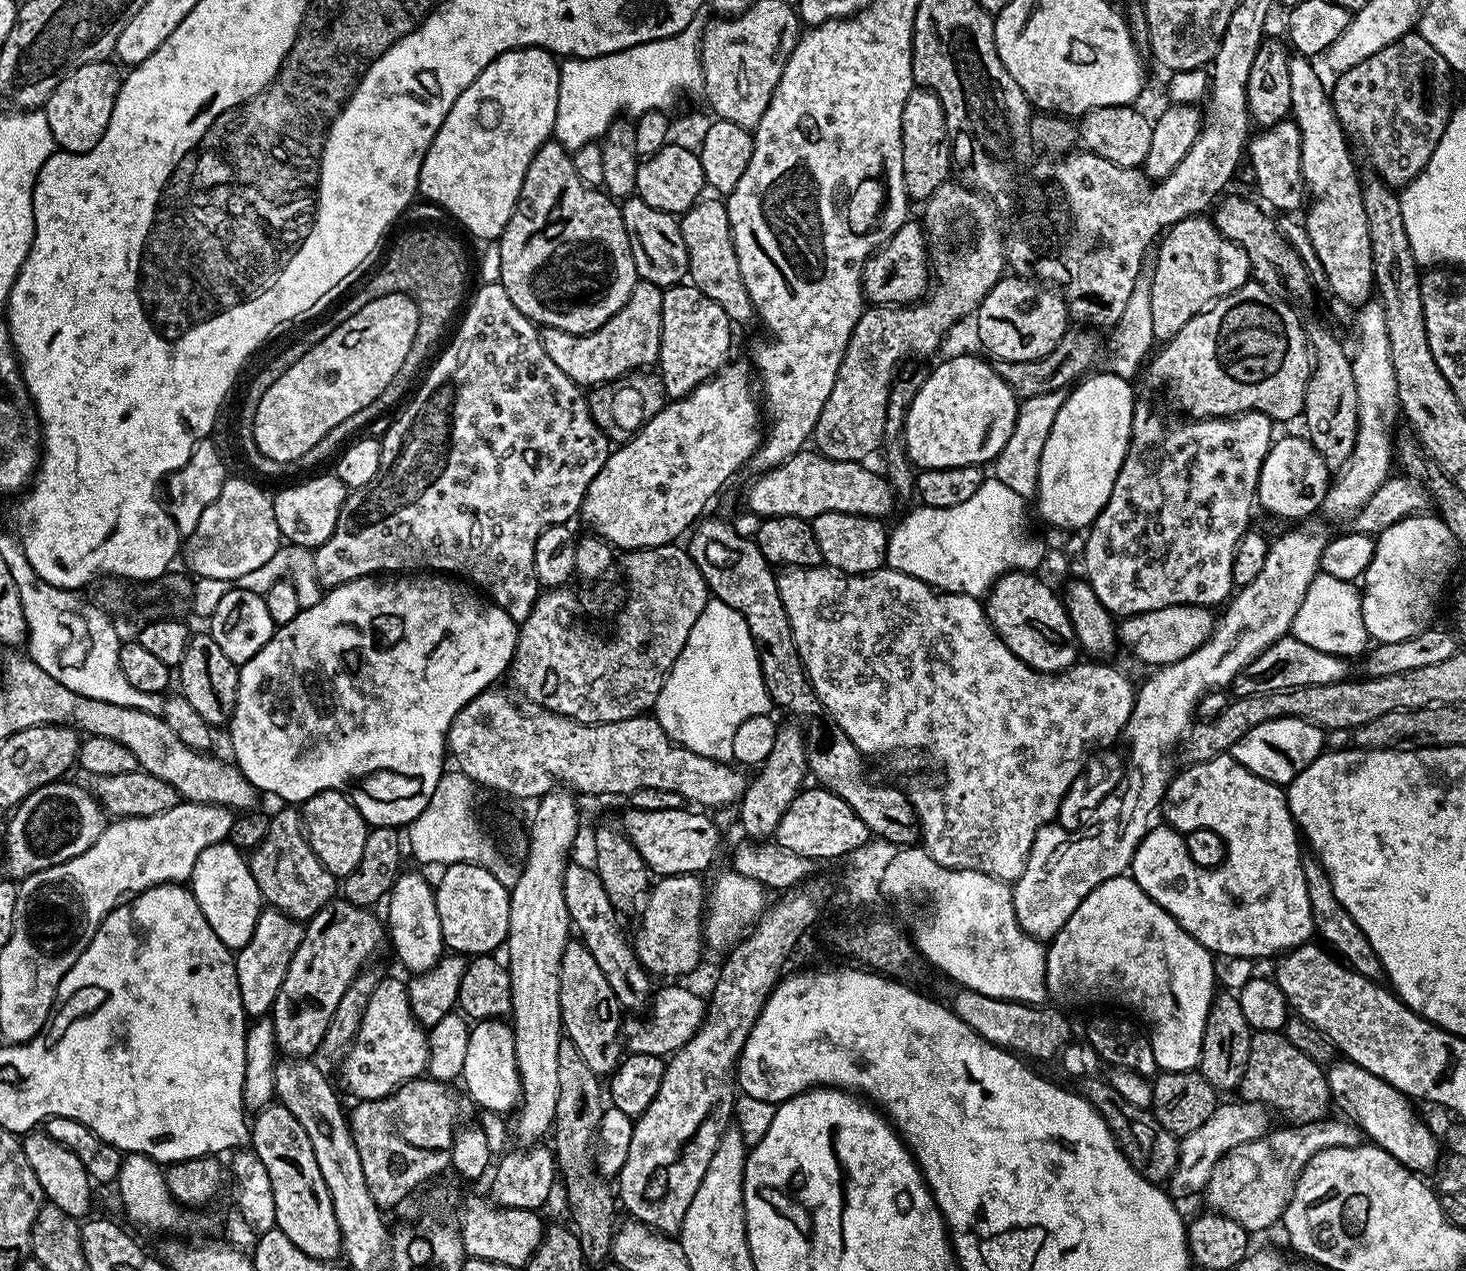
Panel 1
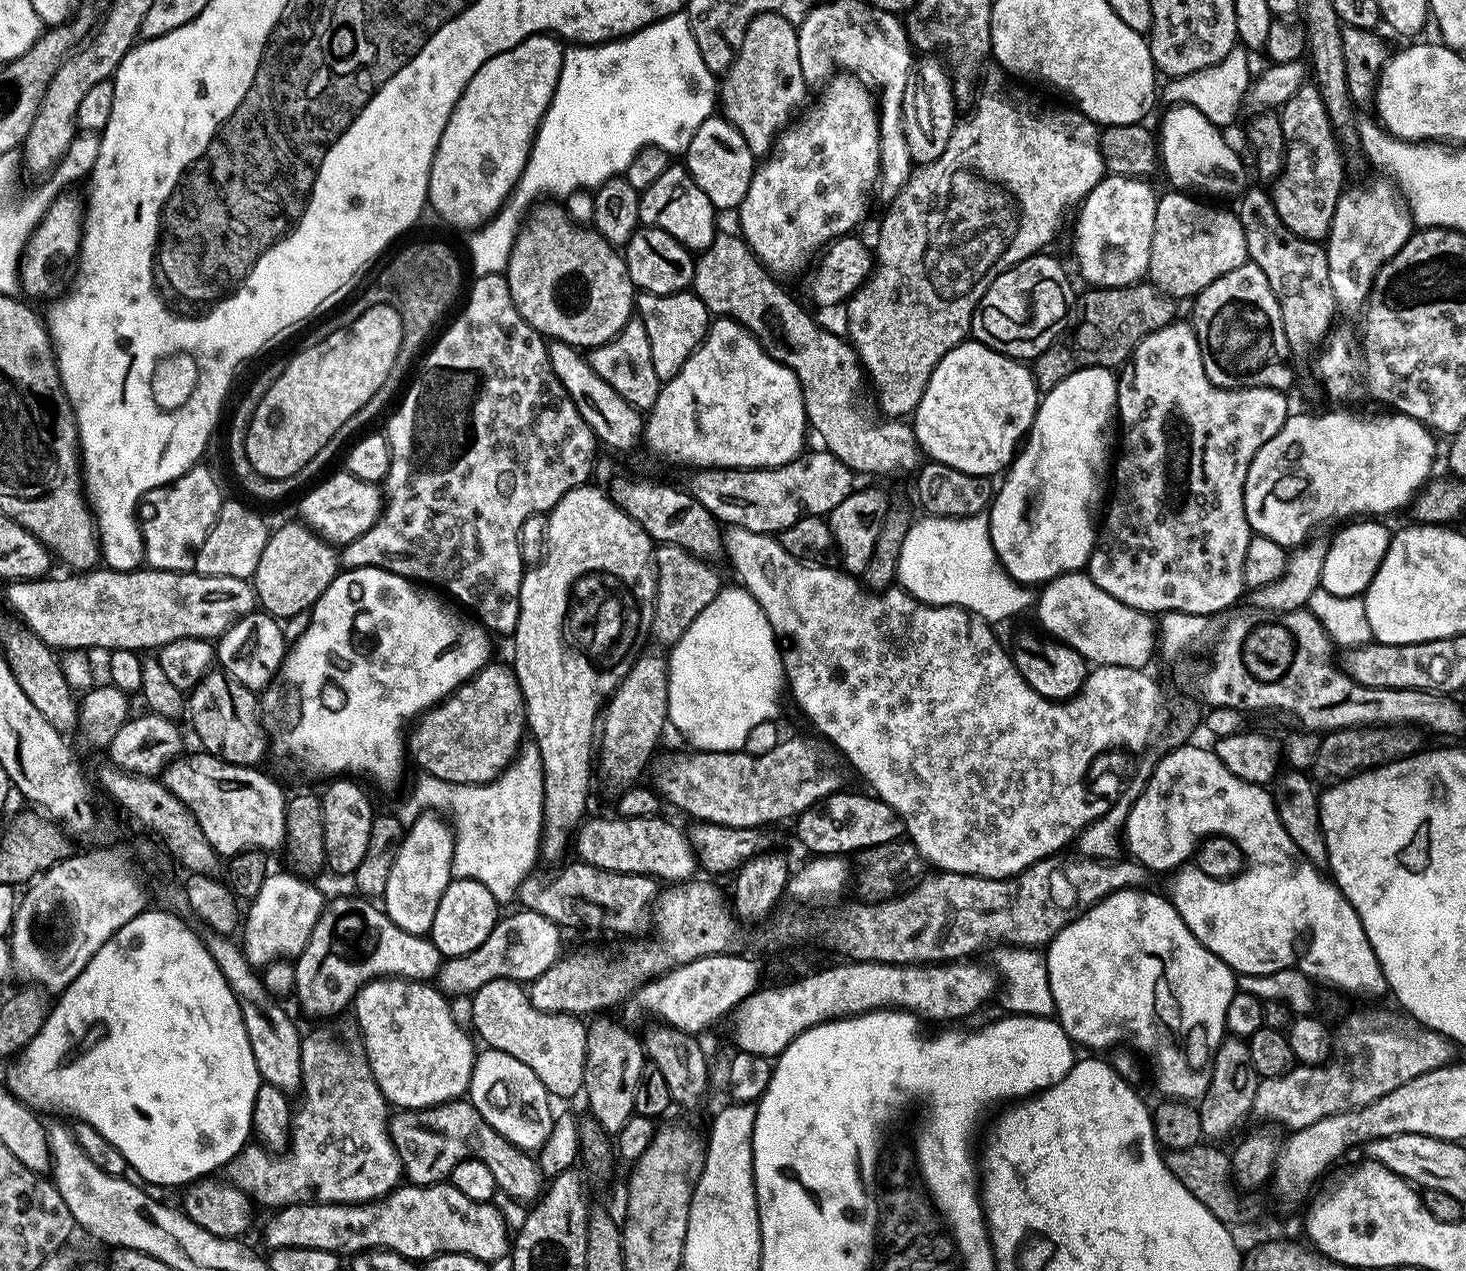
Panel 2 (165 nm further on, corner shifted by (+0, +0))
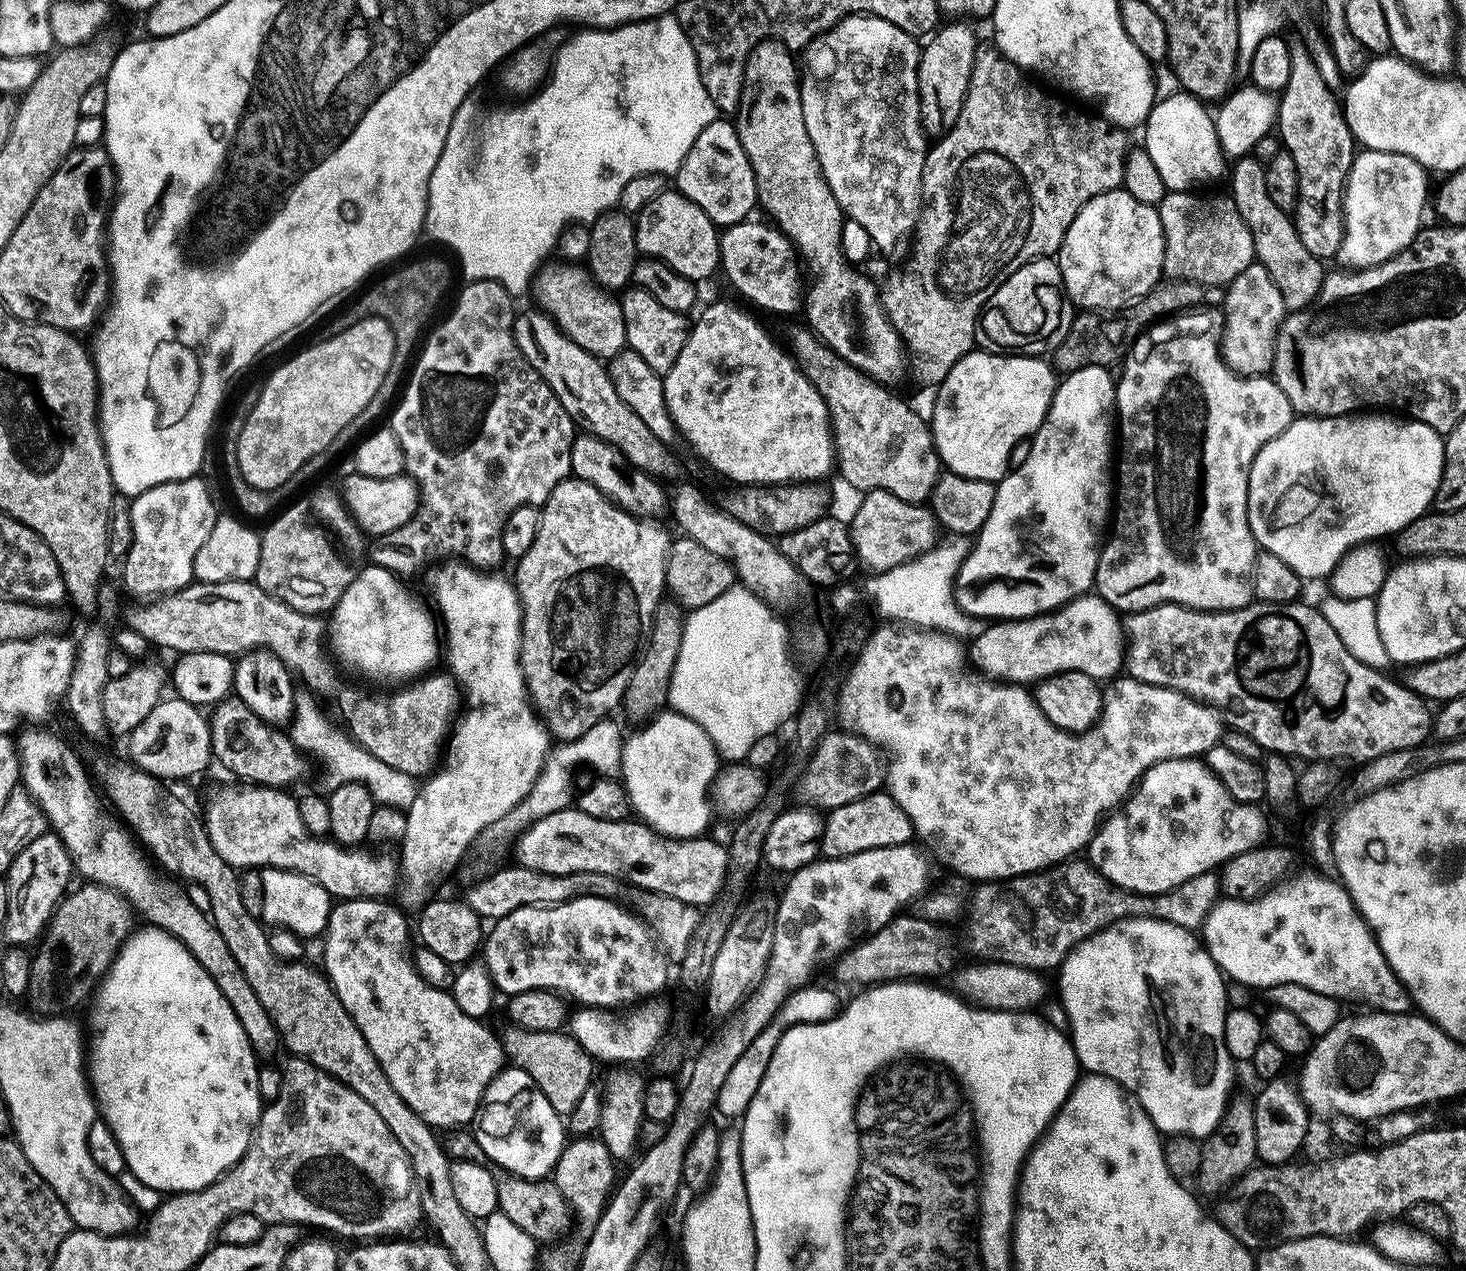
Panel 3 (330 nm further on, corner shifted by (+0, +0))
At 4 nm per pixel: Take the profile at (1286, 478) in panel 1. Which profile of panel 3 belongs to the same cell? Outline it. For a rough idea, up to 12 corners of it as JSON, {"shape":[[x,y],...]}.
{"shape":[[1388,414],[1296,418],[1248,521],[1305,581],[1429,511],[1444,441]]}

